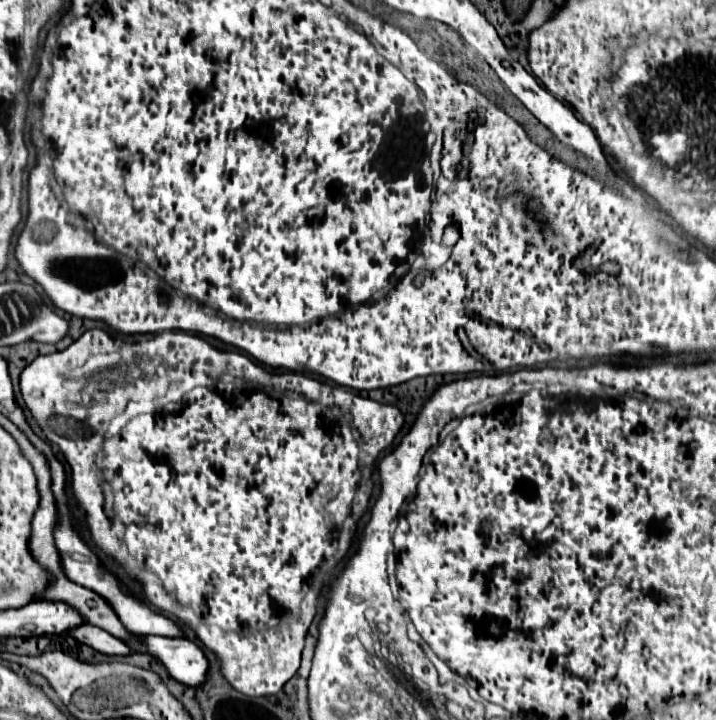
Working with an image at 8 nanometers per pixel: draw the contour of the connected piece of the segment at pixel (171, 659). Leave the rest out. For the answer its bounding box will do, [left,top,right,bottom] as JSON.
[143,635,209,687]

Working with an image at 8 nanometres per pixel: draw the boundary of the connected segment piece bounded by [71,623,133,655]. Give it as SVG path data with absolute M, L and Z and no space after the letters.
M89 623L73 629L71 635L79 643L89 645L89 647L93 647L95 651L99 651L103 655L131 655L133 653L133 649L129 645L125 645L121 639L115 639L107 631L95 627L95 625L89 625Z

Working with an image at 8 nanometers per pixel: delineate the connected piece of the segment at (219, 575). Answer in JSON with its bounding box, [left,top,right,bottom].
[21,329,405,697]

